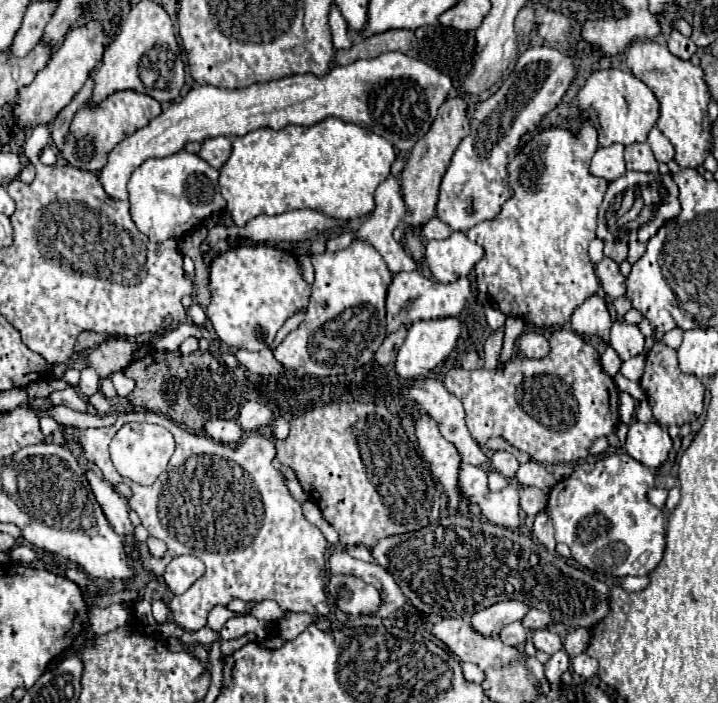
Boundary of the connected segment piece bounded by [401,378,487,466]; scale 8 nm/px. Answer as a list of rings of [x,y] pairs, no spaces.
[[[429,378],[429,380],[417,380],[417,382],[413,384],[413,388],[405,388],[405,390],[401,390],[401,392],[403,392],[403,396],[415,400],[421,408],[425,408],[425,410],[429,412],[429,416],[439,424],[441,434],[459,450],[463,462],[473,464],[473,466],[483,466],[483,464],[487,462],[487,454],[485,454],[485,452],[481,450],[481,446],[471,438],[471,434],[469,434],[469,430],[467,430],[467,426],[465,426],[465,412],[463,412],[461,402],[459,402],[453,394],[449,394],[439,380],[431,380],[431,378]]]

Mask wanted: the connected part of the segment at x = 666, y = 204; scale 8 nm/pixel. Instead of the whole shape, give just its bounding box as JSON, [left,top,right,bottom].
[597,172,681,242]

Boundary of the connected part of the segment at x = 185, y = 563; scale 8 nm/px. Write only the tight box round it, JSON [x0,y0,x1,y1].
[163,556,205,594]

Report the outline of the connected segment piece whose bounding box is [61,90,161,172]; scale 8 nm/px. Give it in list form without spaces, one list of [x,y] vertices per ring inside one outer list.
[[[131,90],[115,92],[109,98],[105,98],[99,106],[95,106],[95,108],[85,106],[75,114],[75,120],[69,128],[69,134],[67,134],[69,138],[65,140],[61,156],[75,168],[89,170],[89,172],[99,172],[107,164],[109,152],[125,136],[129,136],[135,130],[143,128],[145,124],[149,124],[159,114],[161,114],[161,104],[157,100],[153,100],[151,96],[131,92]]]

